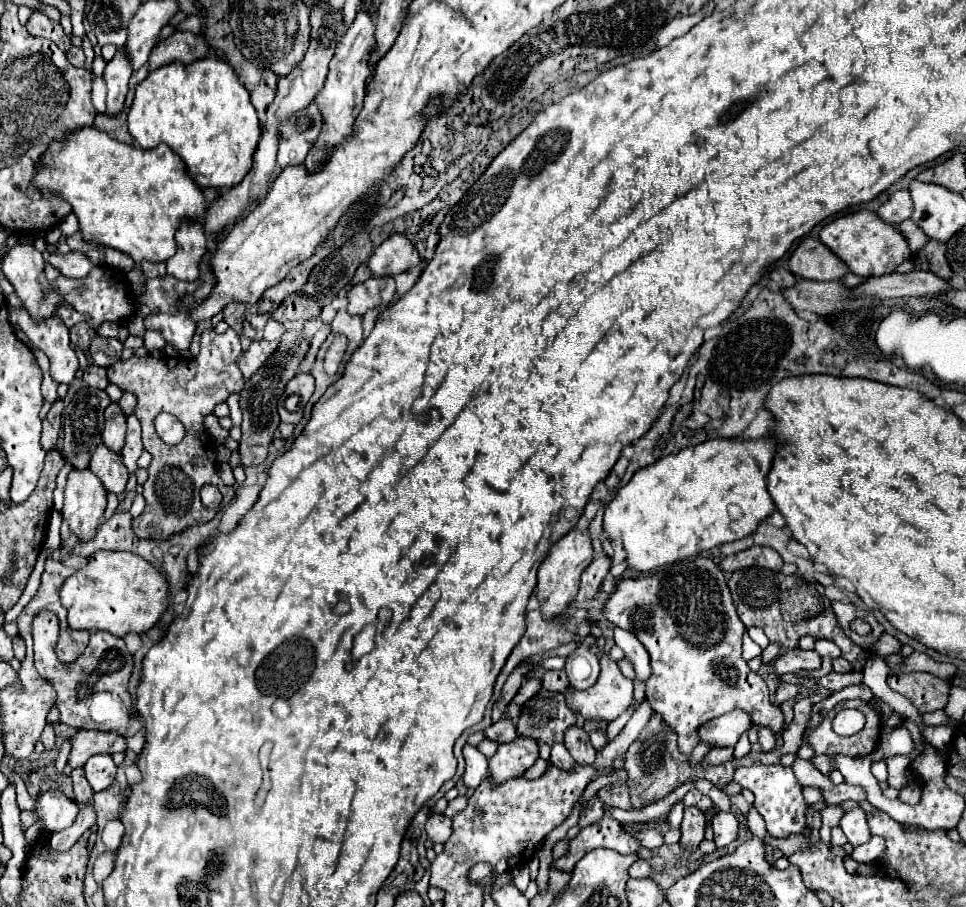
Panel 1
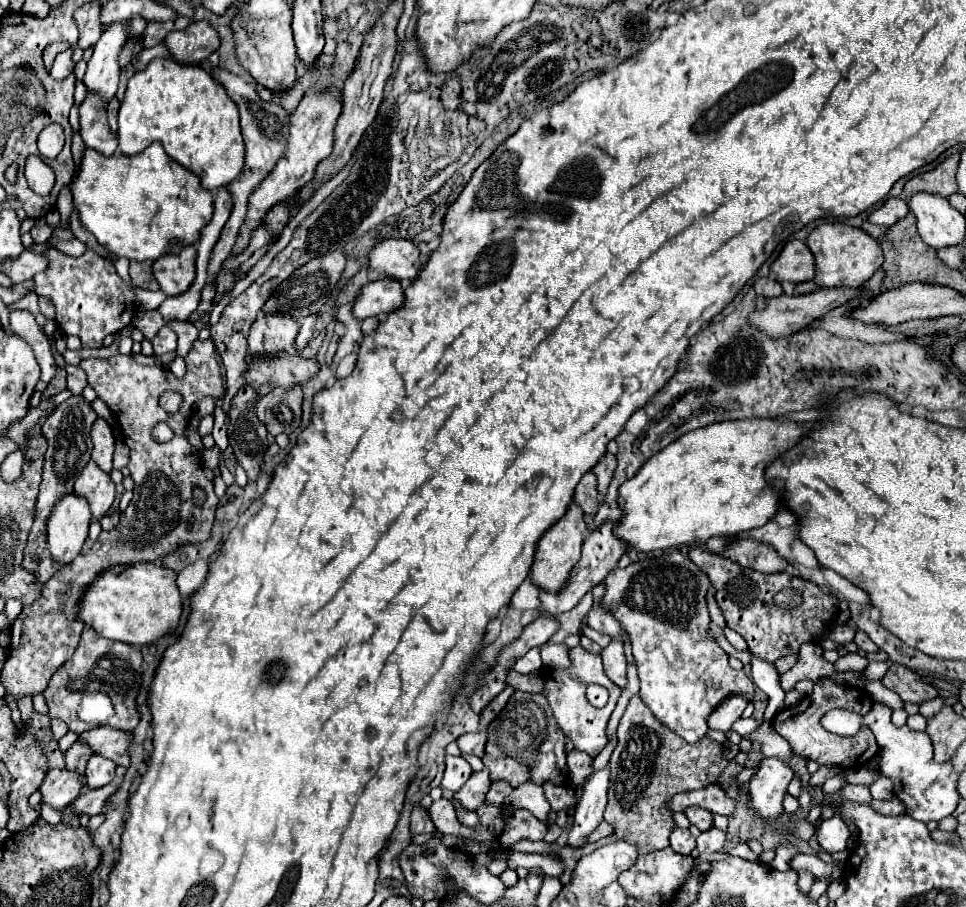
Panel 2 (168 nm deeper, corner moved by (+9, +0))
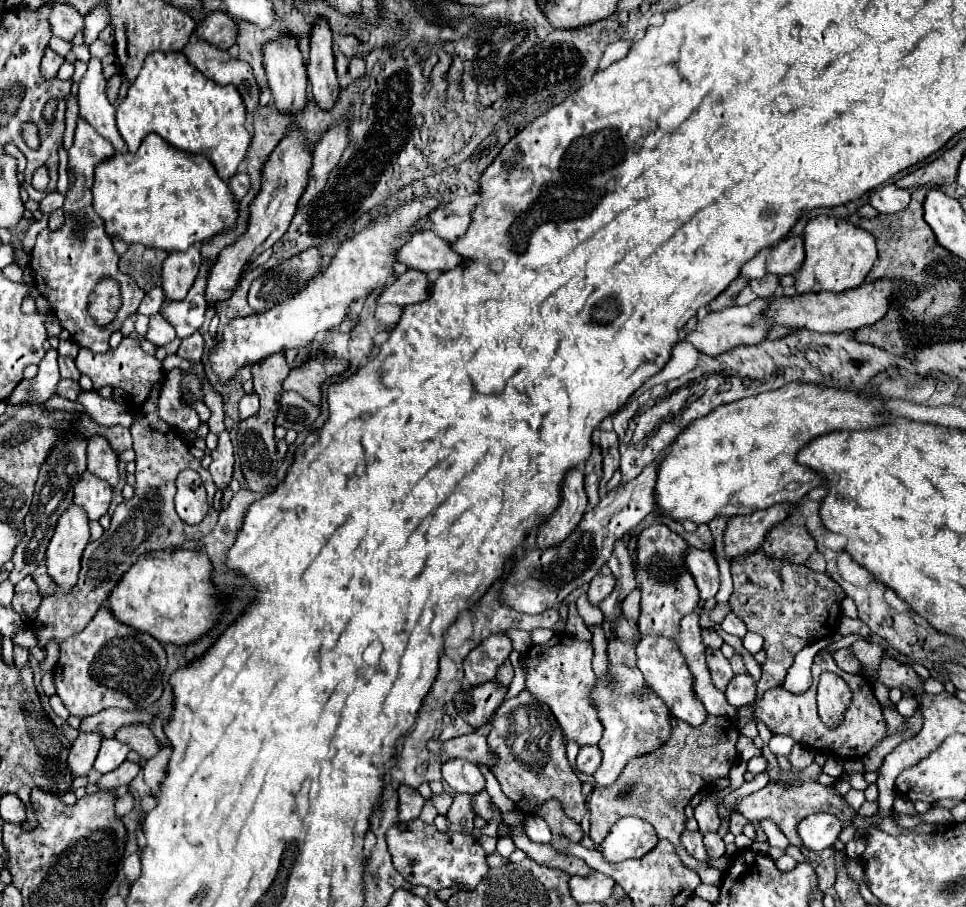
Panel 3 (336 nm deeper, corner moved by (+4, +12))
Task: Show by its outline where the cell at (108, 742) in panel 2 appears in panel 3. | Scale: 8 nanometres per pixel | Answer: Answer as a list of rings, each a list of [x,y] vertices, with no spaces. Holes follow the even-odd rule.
[[[132,724],[124,726],[116,732],[116,738],[124,744],[128,744],[140,758],[148,760],[160,750],[160,742],[152,734],[152,730],[146,724]]]

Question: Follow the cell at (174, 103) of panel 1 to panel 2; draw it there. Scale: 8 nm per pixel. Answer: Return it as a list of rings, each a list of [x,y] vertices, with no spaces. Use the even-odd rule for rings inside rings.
[[[155,58],[143,72],[135,72],[131,76],[119,110],[117,138],[119,148],[127,156],[143,152],[155,140],[161,142],[165,152],[195,176],[199,176],[201,186],[211,192],[233,182],[245,164],[245,142],[241,136],[237,104],[207,70],[201,66],[181,66],[171,58]]]

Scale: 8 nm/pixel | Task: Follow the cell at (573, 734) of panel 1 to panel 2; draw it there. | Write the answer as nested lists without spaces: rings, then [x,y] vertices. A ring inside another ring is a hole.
[[[571,750],[567,754],[567,766],[569,766],[569,780],[573,786],[579,786],[583,784],[583,780],[593,772],[593,766],[591,766],[593,758],[587,756],[585,752],[577,752],[577,750]]]

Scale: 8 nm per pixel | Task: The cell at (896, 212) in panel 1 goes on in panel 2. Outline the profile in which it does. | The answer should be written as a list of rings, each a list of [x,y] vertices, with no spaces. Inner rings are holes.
[[[887,198],[883,206],[879,206],[877,210],[873,210],[869,214],[869,222],[871,224],[879,224],[879,226],[893,226],[897,220],[905,218],[909,212],[905,200],[901,198]]]

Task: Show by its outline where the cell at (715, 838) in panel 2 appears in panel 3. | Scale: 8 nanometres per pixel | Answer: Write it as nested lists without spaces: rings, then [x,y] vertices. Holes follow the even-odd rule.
[[[708,832],[708,836],[704,836],[704,846],[706,846],[710,858],[722,858],[726,854],[724,840],[714,832]]]

